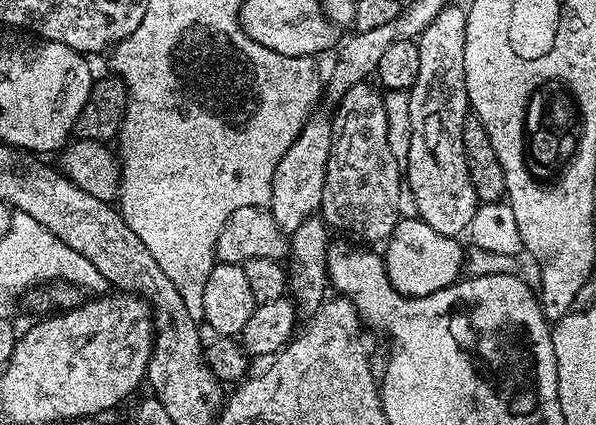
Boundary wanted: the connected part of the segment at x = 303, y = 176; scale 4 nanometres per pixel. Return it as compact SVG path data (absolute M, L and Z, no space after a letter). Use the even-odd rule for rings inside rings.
M311 116L302 130L296 135L292 147L284 151L280 163L276 167L276 175L272 175L272 195L268 206L276 219L276 227L289 235L304 223L304 219L315 216L322 208L324 195L324 175L328 171L328 155L332 147L332 121L329 116Z

